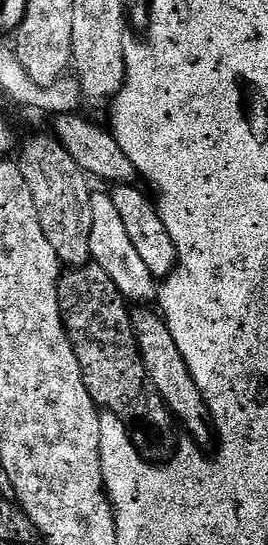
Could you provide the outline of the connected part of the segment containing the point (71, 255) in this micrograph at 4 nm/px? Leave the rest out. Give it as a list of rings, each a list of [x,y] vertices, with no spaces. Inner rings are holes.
[[[32,137],[25,141],[18,156],[20,174],[26,179],[30,197],[34,201],[38,221],[50,247],[61,264],[68,267],[84,267],[89,264],[89,237],[91,221],[88,218],[87,198],[84,193],[89,180],[76,161],[61,147]],[[54,147],[54,149],[53,149]],[[88,182],[88,183],[87,183]]]

